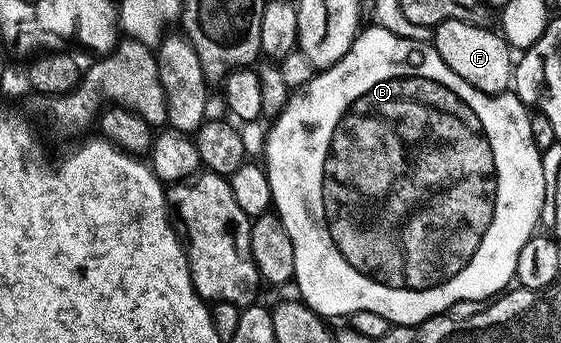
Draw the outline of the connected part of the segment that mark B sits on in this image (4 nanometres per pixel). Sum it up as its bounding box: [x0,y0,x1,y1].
[262,25,545,327]

